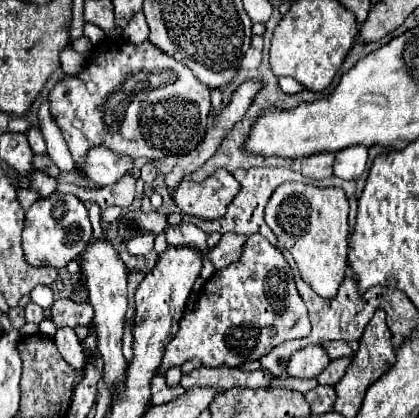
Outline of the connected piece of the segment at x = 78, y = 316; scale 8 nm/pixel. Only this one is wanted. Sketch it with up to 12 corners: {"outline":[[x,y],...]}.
{"outline":[[56,299],[50,319],[56,327],[88,325],[90,303]]}

